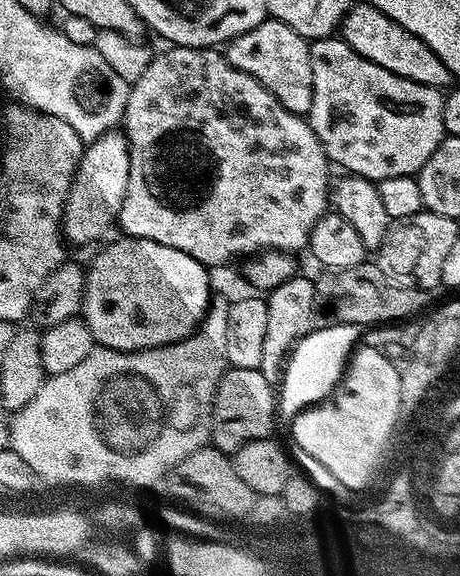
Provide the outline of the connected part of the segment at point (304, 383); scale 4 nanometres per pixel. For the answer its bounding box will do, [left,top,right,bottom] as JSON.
[278,323,364,421]

